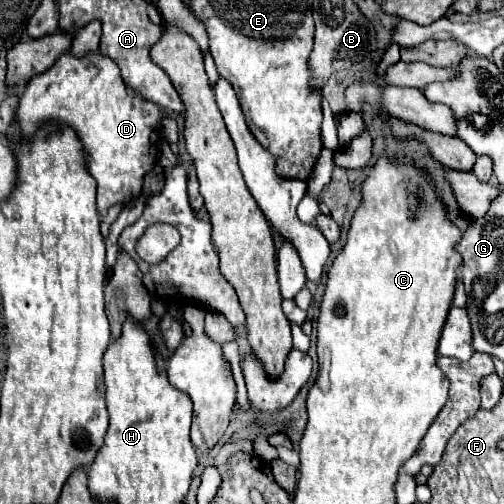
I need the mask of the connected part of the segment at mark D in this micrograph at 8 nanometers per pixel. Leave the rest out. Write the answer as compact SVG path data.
M99 50L81 58L63 52L49 70L33 76L19 100L19 130L23 136L33 136L45 120L67 122L79 134L87 150L87 168L97 180L97 206L101 214L113 204L129 202L141 194L143 178L153 168L161 144L161 110L125 86L119 66L109 56Z

